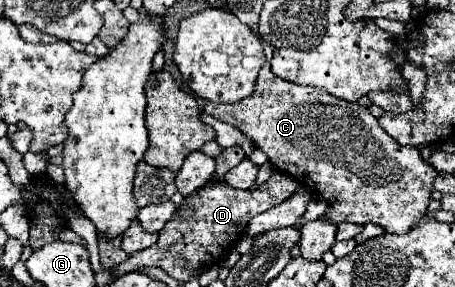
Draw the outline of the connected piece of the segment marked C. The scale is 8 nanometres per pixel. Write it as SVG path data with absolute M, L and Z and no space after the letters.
M266 63L258 73L252 97L246 97L244 101L232 105L206 103L204 111L228 125L238 127L246 137L252 139L258 149L268 155L268 161L278 171L294 175L296 181L310 189L316 197L326 199L330 203L330 211L324 215L324 219L330 219L336 225L342 221L360 225L370 221L382 225L386 233L406 233L426 213L436 171L422 161L416 147L402 147L392 137L388 137L368 107L362 107L356 101L342 101L324 89L282 81L270 71L270 63Z

